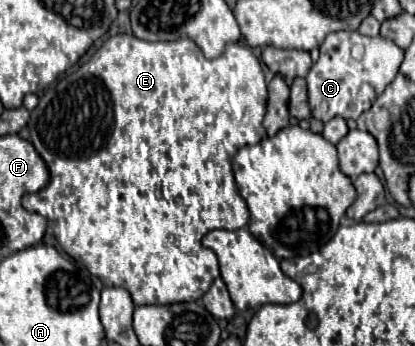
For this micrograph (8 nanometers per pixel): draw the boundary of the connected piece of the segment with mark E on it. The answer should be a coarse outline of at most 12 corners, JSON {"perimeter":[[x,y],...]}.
{"perimeter":[[113,35],[27,125],[23,207],[135,305],[197,301],[263,135],[241,43]]}

